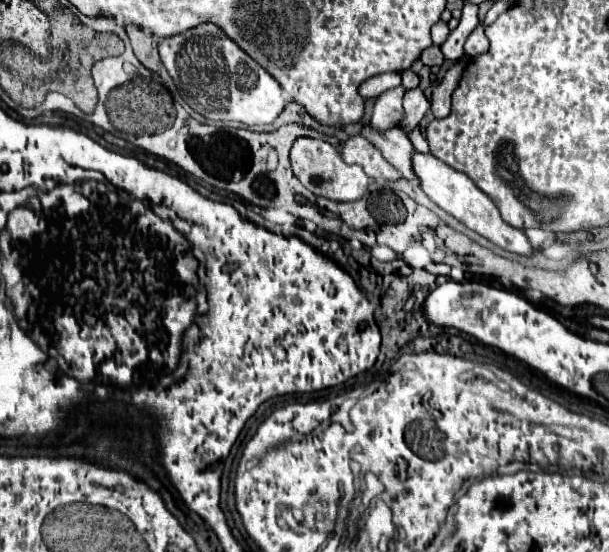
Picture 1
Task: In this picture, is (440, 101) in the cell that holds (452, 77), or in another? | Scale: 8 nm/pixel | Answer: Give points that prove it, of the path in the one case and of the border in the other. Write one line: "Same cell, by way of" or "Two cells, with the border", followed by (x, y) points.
Same cell, by way of (442, 88)

